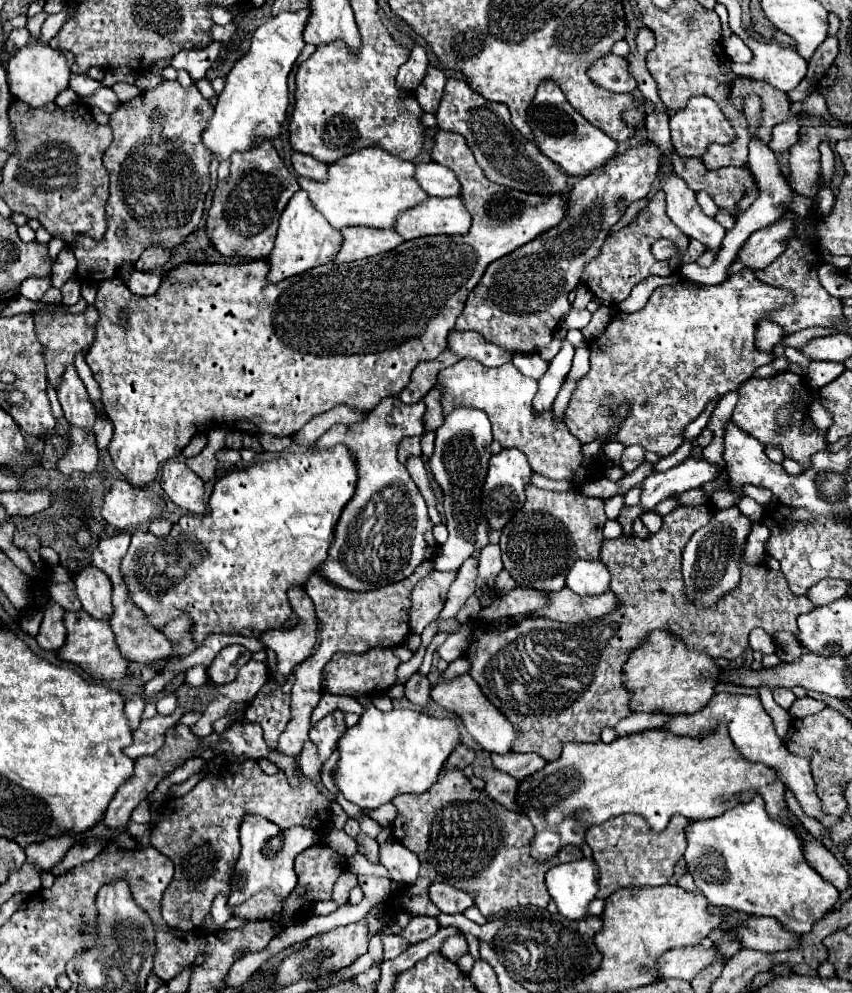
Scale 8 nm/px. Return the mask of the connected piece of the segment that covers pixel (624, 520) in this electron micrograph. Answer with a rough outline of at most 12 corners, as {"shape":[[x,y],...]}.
{"shape":[[625,508],[619,522],[625,534],[633,534],[633,520],[643,512],[637,508]]}

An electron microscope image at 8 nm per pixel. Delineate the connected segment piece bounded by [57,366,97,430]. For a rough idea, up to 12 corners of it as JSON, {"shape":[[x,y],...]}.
{"shape":[[75,366],[63,374],[57,396],[65,420],[93,428],[97,412]]}

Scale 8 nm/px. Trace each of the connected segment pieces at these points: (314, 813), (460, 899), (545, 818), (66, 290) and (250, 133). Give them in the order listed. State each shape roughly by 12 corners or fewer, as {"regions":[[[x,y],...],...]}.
{"regions":[[[255,760],[169,798],[151,846],[175,864],[169,928],[197,930],[229,896],[247,814],[325,828],[327,796]],[[449,884],[429,888],[443,914],[459,914],[475,904],[467,892]],[[725,726],[565,744],[519,784],[531,856],[581,848],[589,826],[639,814],[715,818],[785,786]],[[67,280],[61,286],[63,304],[81,300],[81,282]],[[307,8],[253,32],[203,132],[229,160],[281,136]]]}

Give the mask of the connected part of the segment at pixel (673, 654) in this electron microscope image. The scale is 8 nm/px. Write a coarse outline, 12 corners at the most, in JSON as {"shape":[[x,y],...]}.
{"shape":[[675,634],[625,666],[633,712],[699,712],[721,668]]}

